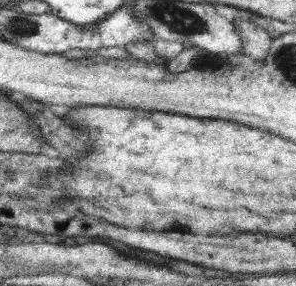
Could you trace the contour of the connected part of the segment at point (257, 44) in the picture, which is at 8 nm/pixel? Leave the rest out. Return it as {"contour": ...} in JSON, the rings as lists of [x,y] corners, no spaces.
{"contour":[[[236,20],[235,26],[237,34],[242,40],[242,50],[250,55],[252,59],[262,61],[270,55],[272,49],[272,39],[268,31],[262,25],[254,24],[249,20]]]}

